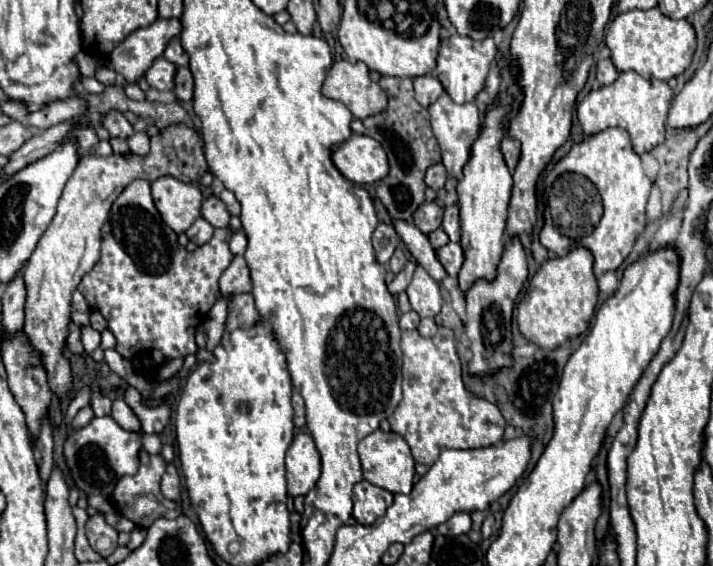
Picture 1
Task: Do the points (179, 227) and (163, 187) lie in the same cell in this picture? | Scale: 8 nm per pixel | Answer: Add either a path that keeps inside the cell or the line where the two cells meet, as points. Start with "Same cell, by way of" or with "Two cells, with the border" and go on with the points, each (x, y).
Same cell, by way of (177, 225)

